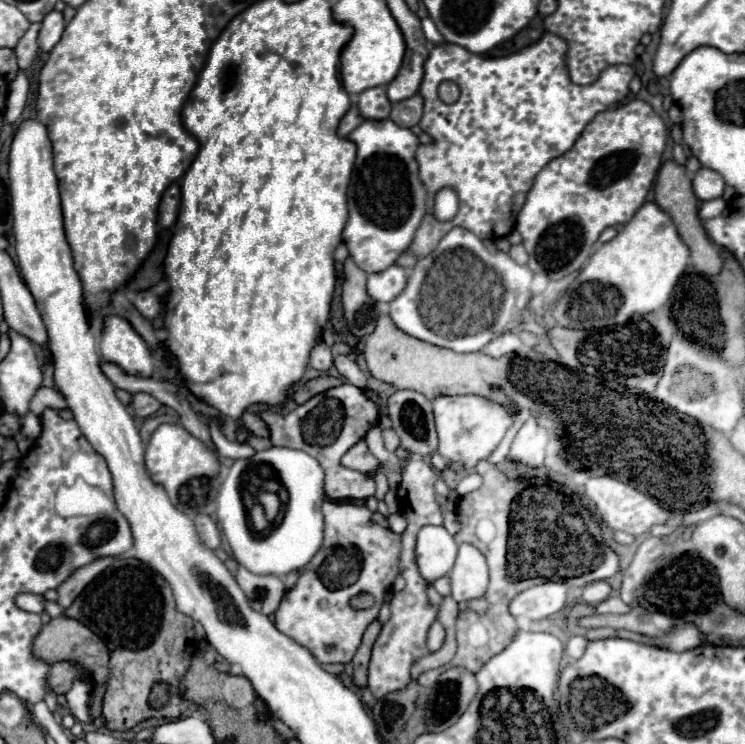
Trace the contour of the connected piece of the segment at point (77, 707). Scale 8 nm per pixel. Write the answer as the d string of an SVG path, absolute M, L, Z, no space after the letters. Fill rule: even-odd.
M76 680L72 690L66 694L70 712L80 720L80 722L90 722L88 716L88 700L92 692L92 682L90 680Z

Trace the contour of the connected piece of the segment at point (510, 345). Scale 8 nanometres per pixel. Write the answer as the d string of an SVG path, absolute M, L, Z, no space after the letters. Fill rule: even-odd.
M508 332L508 334L496 338L496 340L486 348L486 352L488 352L490 356L504 356L504 354L510 354L510 352L518 350L518 348L516 348L518 342L520 342L520 338L518 338L516 334L512 334L512 332Z

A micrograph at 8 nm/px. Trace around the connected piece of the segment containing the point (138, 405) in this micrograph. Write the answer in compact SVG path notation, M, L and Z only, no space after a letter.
M140 392L140 394L132 396L132 408L134 408L134 412L140 418L148 418L148 416L152 416L160 408L160 402L154 396L148 396L148 394Z

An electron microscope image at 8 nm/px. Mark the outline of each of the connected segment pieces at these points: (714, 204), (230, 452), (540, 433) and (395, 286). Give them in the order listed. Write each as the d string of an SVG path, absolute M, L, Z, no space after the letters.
M720 198L720 200L708 200L708 204L702 204L700 208L700 218L702 220L708 220L708 218L716 218L722 214L722 210L726 208L726 200Z
M208 422L208 428L210 428L210 436L212 436L212 442L216 446L216 452L222 456L222 458L232 458L232 460L238 460L238 458L250 458L254 454L254 450L248 446L248 444L240 444L240 442L228 442L226 436L220 432L220 428L216 426L216 422Z
M530 416L524 426L518 430L514 442L512 442L512 448L510 448L510 454L508 458L512 460L518 460L522 464L528 464L528 466L542 466L544 464L544 456L546 456L546 446L544 440L546 440L546 430L534 430L538 424L536 424L536 418Z
M392 264L382 272L374 272L368 276L368 292L374 298L374 302L384 304L390 312L390 302L406 288L408 270Z

